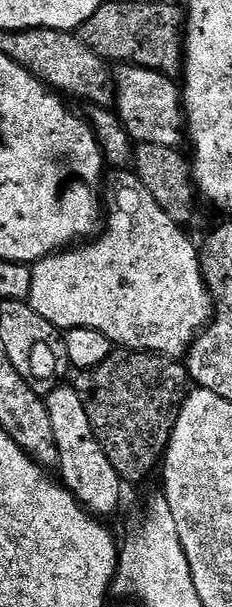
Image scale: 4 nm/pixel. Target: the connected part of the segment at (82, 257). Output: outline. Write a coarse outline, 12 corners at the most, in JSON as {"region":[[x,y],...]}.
{"region":[[121,169],[92,241],[32,264],[62,333],[188,356],[198,244]]}

